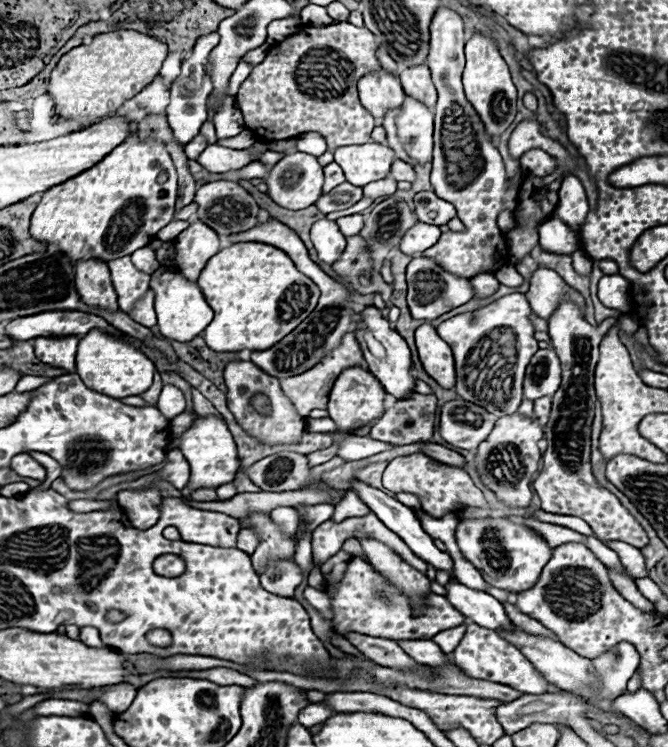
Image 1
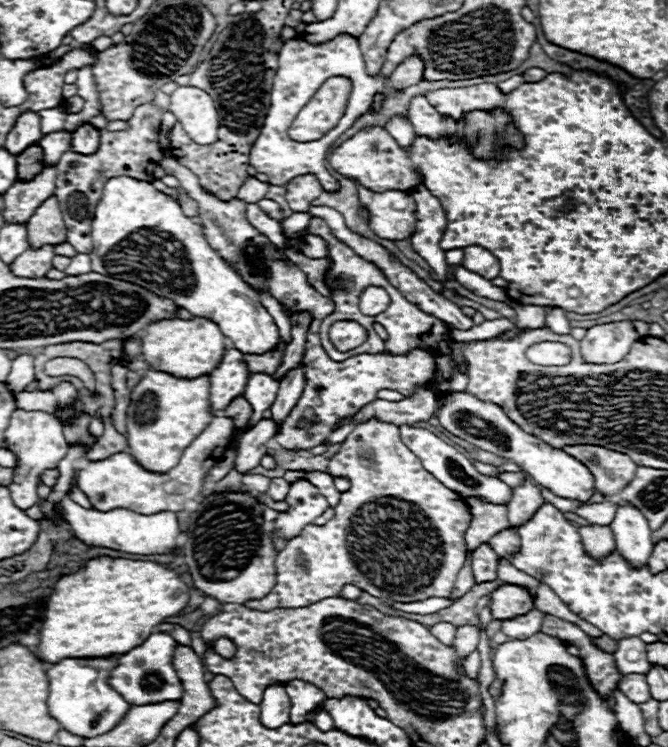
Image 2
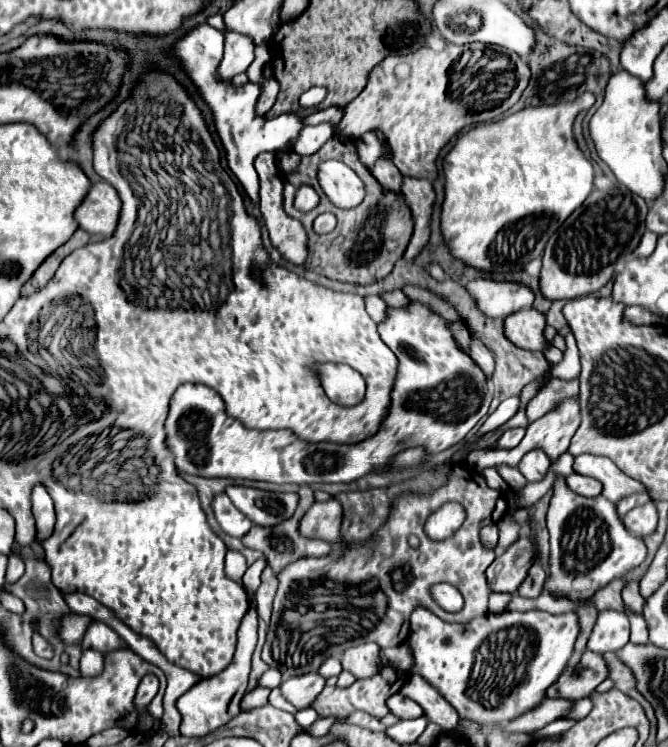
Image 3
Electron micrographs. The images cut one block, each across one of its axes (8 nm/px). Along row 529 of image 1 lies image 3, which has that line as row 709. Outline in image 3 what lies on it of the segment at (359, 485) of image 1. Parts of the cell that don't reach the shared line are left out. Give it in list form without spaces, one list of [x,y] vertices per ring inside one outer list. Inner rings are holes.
[[[394,694],[392,698],[388,698],[386,704],[388,704],[390,714],[398,716],[400,720],[406,720],[406,718],[412,720],[412,718],[418,718],[418,716],[424,714],[424,710],[414,700],[410,700],[410,698],[402,696],[402,694]]]

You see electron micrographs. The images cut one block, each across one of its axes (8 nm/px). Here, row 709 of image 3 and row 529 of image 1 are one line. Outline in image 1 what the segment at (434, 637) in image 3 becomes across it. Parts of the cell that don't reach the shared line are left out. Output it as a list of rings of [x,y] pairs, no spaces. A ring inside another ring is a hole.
[[[488,516],[488,518],[460,518],[456,526],[456,544],[466,560],[474,564],[490,586],[504,588],[508,592],[522,592],[538,580],[538,572],[550,560],[552,548],[532,528],[512,522],[510,516]]]

